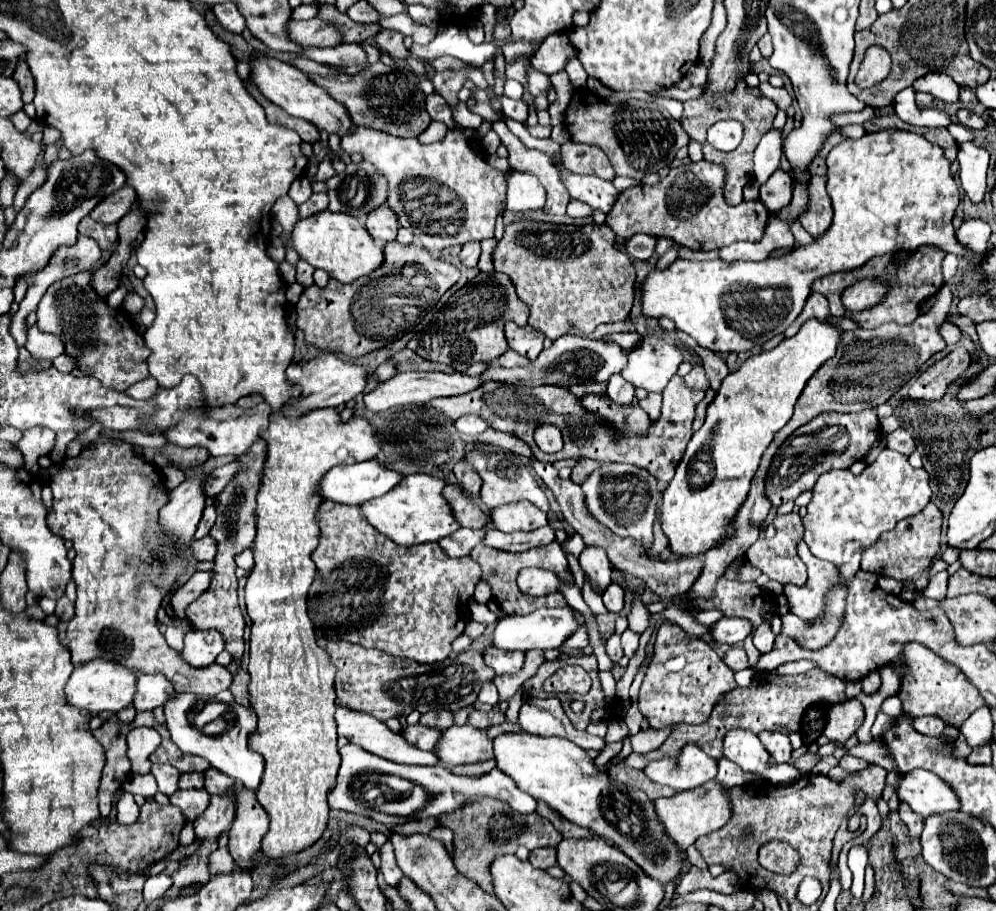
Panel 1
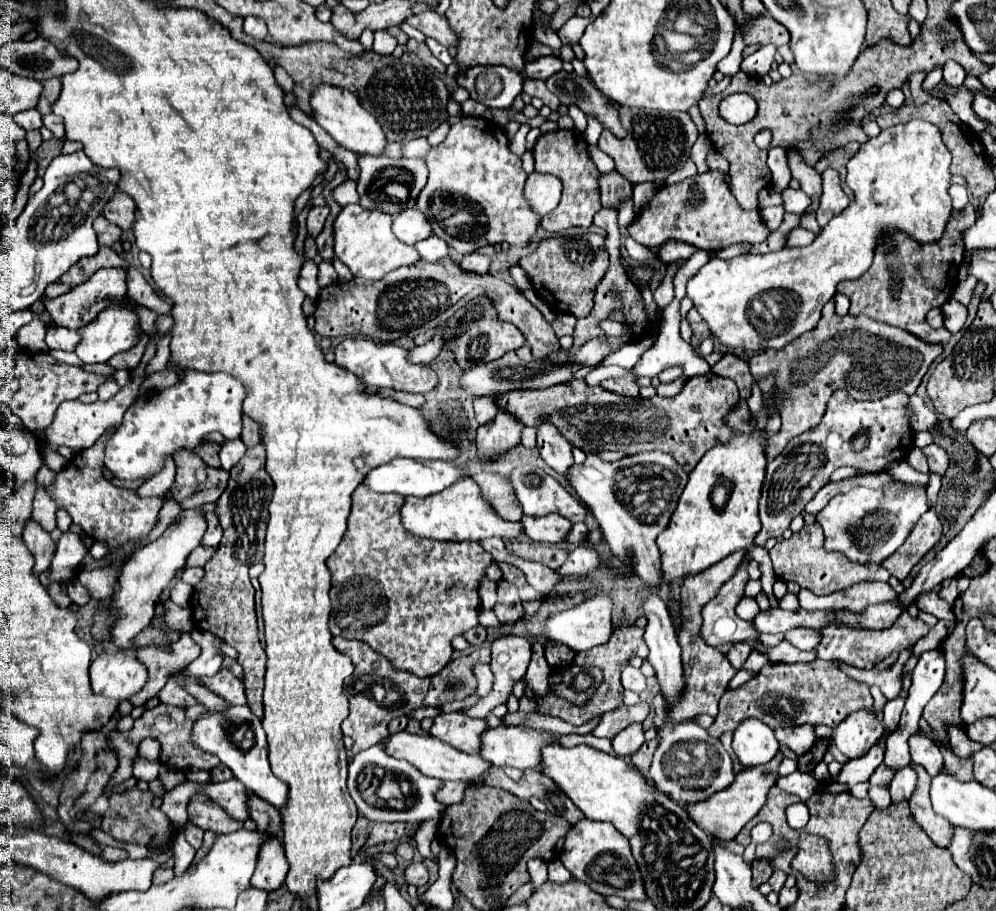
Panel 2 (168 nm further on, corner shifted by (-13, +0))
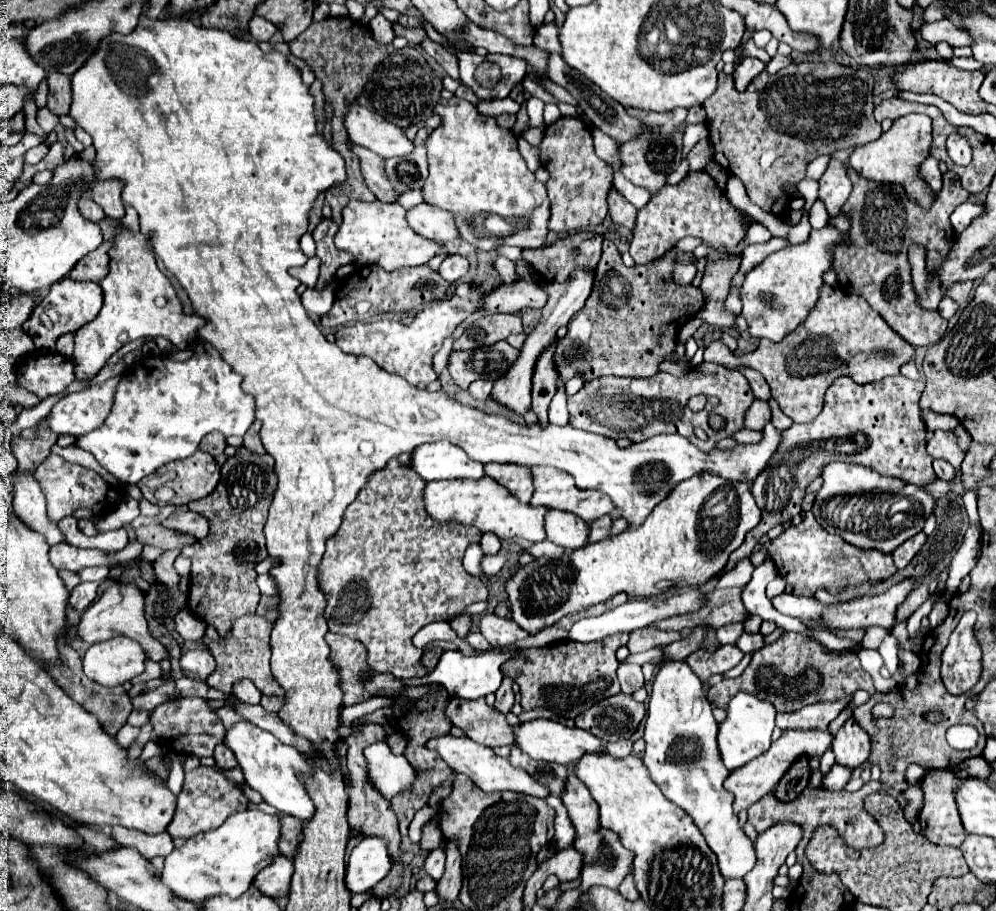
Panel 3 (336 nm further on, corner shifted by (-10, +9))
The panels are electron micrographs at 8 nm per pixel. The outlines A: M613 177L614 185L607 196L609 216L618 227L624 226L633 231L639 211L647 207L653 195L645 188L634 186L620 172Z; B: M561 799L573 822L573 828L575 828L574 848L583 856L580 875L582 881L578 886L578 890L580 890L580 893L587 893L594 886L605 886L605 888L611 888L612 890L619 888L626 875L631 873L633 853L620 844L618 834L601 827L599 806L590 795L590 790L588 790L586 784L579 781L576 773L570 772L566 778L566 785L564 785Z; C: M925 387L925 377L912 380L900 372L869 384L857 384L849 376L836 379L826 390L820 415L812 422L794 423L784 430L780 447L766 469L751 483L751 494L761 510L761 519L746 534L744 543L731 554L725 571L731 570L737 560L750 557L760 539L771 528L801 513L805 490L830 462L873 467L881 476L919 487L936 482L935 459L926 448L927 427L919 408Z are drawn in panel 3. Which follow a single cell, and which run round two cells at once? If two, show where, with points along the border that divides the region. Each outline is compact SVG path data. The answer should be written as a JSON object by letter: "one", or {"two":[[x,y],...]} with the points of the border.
{"A":{"two":[[612,188],[625,197],[638,211]]},"B":"one","C":"one"}

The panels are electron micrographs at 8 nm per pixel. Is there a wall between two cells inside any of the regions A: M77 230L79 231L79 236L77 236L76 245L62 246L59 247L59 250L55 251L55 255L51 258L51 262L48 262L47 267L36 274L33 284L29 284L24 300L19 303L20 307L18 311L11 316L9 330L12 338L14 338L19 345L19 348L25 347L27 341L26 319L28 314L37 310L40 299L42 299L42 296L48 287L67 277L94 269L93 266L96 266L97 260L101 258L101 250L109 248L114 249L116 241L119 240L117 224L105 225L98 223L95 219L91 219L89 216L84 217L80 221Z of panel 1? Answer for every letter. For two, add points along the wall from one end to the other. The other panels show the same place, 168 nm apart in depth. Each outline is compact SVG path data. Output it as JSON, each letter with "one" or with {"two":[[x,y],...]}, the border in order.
{"A":{"two":[[79,234],[84,234],[91,238],[101,249]]}}

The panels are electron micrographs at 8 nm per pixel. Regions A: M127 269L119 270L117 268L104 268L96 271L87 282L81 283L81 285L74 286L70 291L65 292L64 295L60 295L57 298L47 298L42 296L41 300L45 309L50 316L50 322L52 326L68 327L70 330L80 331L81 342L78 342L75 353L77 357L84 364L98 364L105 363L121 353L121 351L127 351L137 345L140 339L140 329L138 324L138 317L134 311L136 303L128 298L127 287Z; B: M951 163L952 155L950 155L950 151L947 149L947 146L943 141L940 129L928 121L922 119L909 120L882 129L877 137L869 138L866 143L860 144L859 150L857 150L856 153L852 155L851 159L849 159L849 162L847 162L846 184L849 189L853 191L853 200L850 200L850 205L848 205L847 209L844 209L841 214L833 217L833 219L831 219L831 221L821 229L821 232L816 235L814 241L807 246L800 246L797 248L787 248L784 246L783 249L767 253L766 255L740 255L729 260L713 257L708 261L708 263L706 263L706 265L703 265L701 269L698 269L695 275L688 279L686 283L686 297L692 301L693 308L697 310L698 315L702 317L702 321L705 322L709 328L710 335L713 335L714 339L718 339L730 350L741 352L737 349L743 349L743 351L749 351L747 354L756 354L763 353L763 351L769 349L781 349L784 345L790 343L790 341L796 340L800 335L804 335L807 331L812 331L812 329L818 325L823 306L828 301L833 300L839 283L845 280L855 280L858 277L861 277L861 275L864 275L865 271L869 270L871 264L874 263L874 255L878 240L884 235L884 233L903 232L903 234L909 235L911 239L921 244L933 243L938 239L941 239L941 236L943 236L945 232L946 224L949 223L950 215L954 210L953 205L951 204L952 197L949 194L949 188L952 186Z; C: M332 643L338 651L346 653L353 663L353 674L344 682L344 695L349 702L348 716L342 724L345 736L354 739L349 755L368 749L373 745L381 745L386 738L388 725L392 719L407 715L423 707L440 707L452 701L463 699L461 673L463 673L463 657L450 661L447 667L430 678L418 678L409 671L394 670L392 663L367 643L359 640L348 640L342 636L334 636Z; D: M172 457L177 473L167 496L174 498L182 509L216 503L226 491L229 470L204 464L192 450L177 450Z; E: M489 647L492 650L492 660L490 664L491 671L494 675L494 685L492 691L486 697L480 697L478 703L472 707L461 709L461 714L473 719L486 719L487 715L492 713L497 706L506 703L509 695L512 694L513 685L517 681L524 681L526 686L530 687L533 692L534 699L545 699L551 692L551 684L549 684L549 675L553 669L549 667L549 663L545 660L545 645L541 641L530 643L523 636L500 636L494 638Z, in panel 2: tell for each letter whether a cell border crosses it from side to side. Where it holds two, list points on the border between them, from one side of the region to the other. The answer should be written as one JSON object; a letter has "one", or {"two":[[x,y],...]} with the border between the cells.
{"A":{"two":[[129,300],[126,304],[111,303],[80,331]]},"B":"one","C":"one","D":"one","E":{"two":[[532,644],[528,662],[523,680]]}}

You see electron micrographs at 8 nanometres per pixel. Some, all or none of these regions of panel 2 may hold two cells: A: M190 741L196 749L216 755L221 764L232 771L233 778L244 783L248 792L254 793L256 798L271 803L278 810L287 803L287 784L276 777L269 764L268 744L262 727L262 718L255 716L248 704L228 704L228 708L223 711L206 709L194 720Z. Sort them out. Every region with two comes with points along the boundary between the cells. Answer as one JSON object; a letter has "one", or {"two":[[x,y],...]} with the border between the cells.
{"A":"one"}

